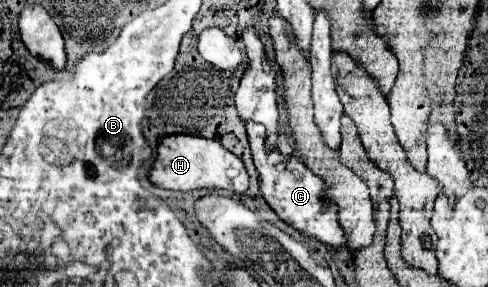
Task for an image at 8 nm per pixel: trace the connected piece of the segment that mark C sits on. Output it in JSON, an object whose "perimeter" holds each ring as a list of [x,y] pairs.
{"perimeter":[[[250,120],[250,122],[246,122],[246,130],[248,130],[250,148],[252,148],[252,158],[254,158],[258,174],[260,174],[260,182],[262,182],[260,192],[266,198],[266,202],[272,206],[272,210],[286,224],[294,226],[298,232],[302,232],[310,238],[316,238],[330,248],[344,248],[346,232],[338,224],[338,206],[326,198],[326,190],[328,190],[326,182],[320,176],[316,176],[314,172],[310,172],[306,162],[302,158],[296,158],[296,154],[284,156],[278,152],[276,146],[272,150],[268,150],[266,142],[264,142],[266,134],[264,134],[262,124],[254,124]]]}

